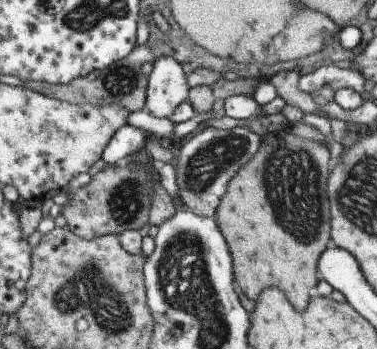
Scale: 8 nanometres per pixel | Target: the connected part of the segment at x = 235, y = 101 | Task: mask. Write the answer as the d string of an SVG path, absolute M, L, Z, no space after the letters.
M235 94L224 99L223 113L233 119L258 118L272 114L279 114L285 106L285 101L276 96L267 105L259 105L252 97L245 94Z

